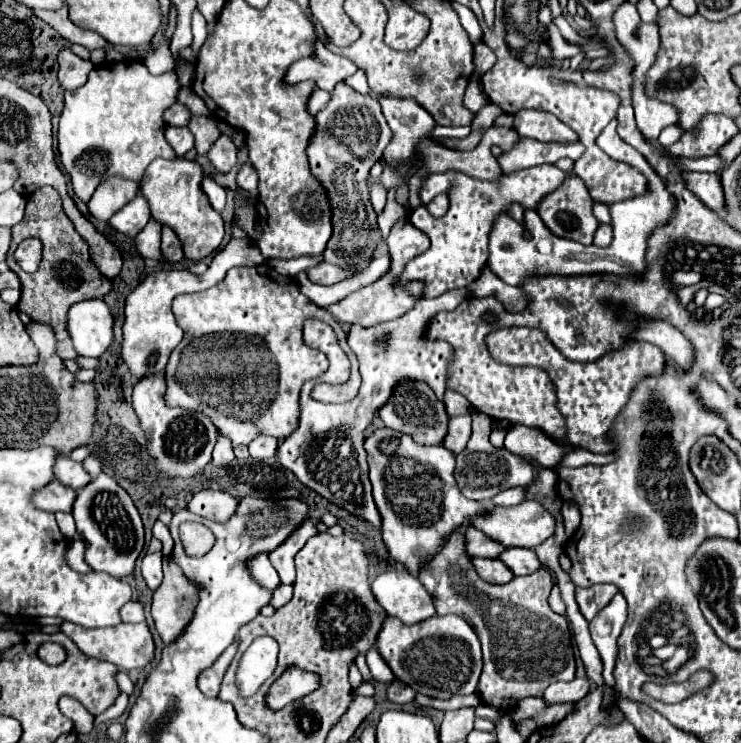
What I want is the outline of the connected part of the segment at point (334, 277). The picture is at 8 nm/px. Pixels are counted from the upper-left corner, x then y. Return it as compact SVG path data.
M321 262L321 264L313 266L313 268L307 268L305 274L315 284L335 284L335 282L341 282L347 276L351 276L351 270L341 270L341 268L333 266L333 264Z

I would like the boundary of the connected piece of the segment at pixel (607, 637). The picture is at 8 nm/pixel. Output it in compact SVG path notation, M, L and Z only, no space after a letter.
M619 592L591 622L591 638L599 650L599 656L603 660L603 680L607 686L613 688L613 666L615 666L615 652L617 652L617 634L623 628L627 618L627 602L623 594Z

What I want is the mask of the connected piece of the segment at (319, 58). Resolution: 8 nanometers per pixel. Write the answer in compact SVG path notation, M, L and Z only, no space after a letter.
M315 38L311 44L311 54L289 66L285 82L297 84L303 80L313 80L317 88L331 92L337 82L345 80L355 70L357 66L351 60L343 56L335 56L321 44L319 38Z

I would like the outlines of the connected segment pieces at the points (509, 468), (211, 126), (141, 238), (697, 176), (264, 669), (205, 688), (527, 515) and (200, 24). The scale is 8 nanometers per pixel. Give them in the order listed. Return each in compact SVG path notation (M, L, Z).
M473 412L473 420L475 420L473 436L471 436L467 448L461 454L457 454L455 480L457 480L457 486L465 498L481 502L485 506L491 506L493 496L497 496L499 492L513 488L513 486L527 486L533 480L533 468L521 456L509 452L507 448L495 448L489 442L491 418L487 414Z
M193 114L189 120L189 130L195 136L195 150L199 156L205 156L211 148L211 144L219 138L221 130L219 130L219 122L215 118L209 116L197 116Z
M149 220L147 226L139 232L139 236L135 236L137 254L141 258L155 258L155 260L166 263L159 252L159 244L161 244L161 228L159 224L155 224L155 220Z
M683 172L685 186L689 192L693 192L703 204L707 204L709 210L717 212L719 216L725 214L725 204L723 204L723 192L721 192L721 182L719 176L715 174L701 174L701 172Z
M269 636L257 638L249 646L249 654L243 654L235 676L235 684L241 696L253 696L259 686L273 674L277 666L277 652L277 642Z
M235 638L235 642L215 660L215 664L213 664L211 668L207 668L207 670L199 676L199 688L201 688L201 692L203 692L205 696L209 696L209 698L215 698L215 696L217 696L219 684L221 684L221 680L223 680L223 674L225 674L229 662L233 660L237 648L239 648L239 638Z
M525 500L521 504L515 506L491 506L489 512L483 514L475 514L475 516L467 516L465 518L467 524L471 524L473 528L481 530L487 534L487 538L503 544L503 546L521 546L521 548L535 548L541 542L545 542L551 537L555 530L555 520L553 516L549 516L549 512L543 510L543 506L535 500Z
M195 10L195 16L193 16L193 44L191 44L191 50L198 53L199 48L201 48L203 42L205 42L205 38L207 38L207 24L205 24L205 20L201 18L201 14Z

